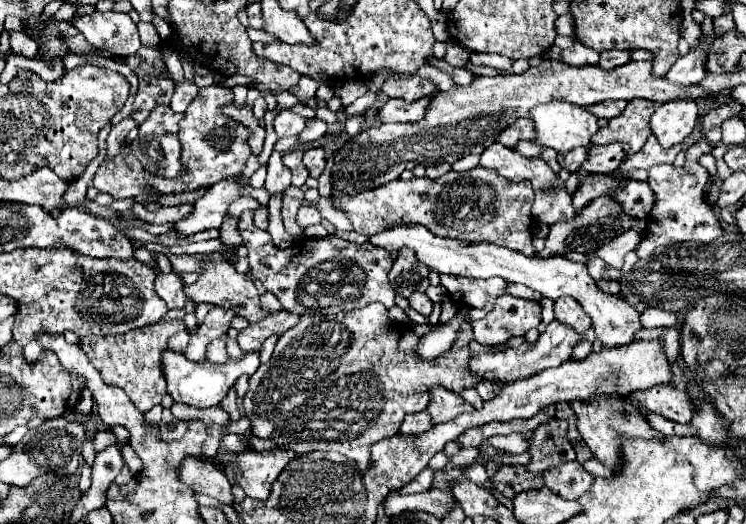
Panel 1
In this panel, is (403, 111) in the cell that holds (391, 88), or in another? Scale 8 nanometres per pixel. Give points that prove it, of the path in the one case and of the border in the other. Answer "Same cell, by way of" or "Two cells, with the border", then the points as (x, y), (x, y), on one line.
Two cells, with the border (389, 98), (399, 98), (408, 102), (417, 102), (419, 99), (422, 99), (425, 95), (433, 94), (437, 90)

